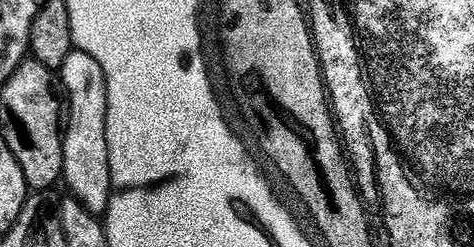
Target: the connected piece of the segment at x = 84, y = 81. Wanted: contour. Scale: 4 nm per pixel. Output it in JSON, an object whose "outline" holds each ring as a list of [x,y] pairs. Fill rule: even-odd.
{"outline":[[[72,49],[65,54],[58,68],[60,83],[64,86],[64,93],[68,97],[68,128],[62,131],[62,183],[69,187],[71,194],[86,210],[91,211],[97,217],[103,216],[106,210],[106,196],[110,191],[110,180],[108,177],[108,161],[106,145],[104,144],[104,87],[100,84],[102,78],[97,63],[91,59],[82,49]]]}

